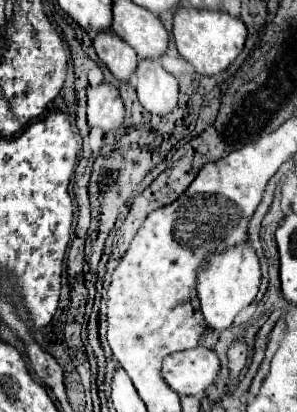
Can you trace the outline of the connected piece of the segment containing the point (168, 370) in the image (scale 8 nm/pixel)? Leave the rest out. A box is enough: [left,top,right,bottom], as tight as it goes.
[163,347,219,395]

